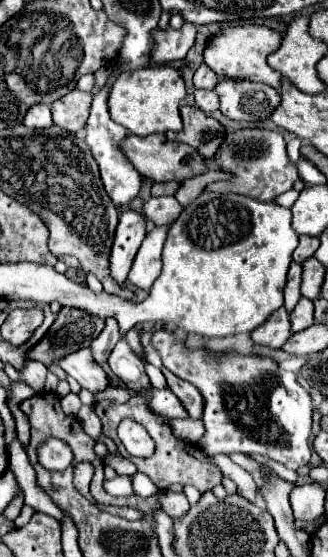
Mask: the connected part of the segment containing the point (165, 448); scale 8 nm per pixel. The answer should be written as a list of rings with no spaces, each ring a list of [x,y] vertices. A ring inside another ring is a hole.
[[[133,395],[133,397],[131,397],[127,403],[123,403],[123,405],[113,403],[113,401],[99,401],[99,403],[95,403],[93,409],[95,409],[95,413],[99,415],[99,419],[101,419],[101,423],[103,423],[103,435],[105,435],[105,437],[111,437],[111,439],[117,443],[119,453],[121,453],[123,457],[131,459],[131,461],[137,465],[137,469],[139,469],[141,473],[145,473],[153,483],[187,483],[187,485],[197,487],[199,493],[211,491],[215,485],[221,483],[219,467],[215,467],[215,465],[205,457],[205,453],[201,451],[201,447],[199,447],[199,453],[197,453],[197,449],[191,445],[191,455],[189,455],[187,443],[181,441],[181,439],[177,439],[177,437],[171,433],[169,425],[167,425],[161,417],[157,417],[155,413],[151,413],[151,409],[147,407],[144,399],[139,397],[139,395]],[[123,417],[131,417],[131,419],[139,421],[139,423],[147,429],[147,433],[149,433],[151,439],[155,441],[155,453],[153,453],[151,457],[139,459],[139,457],[129,455],[127,449],[123,447],[123,443],[117,439],[117,425],[121,423]]]

